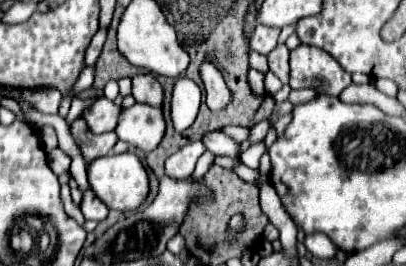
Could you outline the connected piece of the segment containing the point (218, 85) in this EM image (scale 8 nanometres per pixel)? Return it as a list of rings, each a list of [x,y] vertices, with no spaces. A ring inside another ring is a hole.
[[[203,62],[201,68],[199,68],[199,74],[201,74],[201,80],[205,84],[205,92],[207,92],[207,106],[211,110],[221,110],[223,106],[229,104],[231,100],[231,92],[221,76],[221,72],[215,68],[215,64],[211,62]]]

